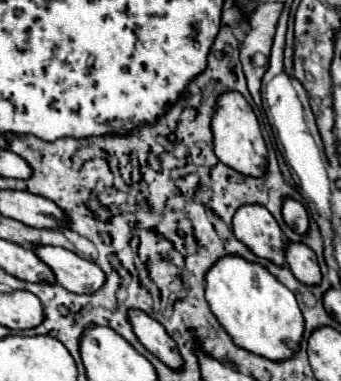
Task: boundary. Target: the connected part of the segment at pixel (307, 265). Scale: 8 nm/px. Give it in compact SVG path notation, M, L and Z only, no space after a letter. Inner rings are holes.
M288 242L288 246L286 246L286 266L306 286L318 286L320 280L322 280L316 254L306 244Z

